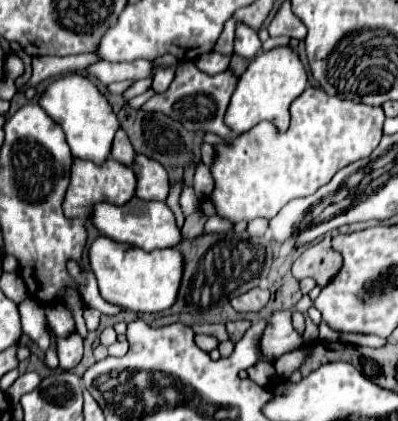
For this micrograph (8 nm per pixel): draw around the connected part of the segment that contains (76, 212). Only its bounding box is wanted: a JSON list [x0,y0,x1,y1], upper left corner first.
[63,158,137,220]

